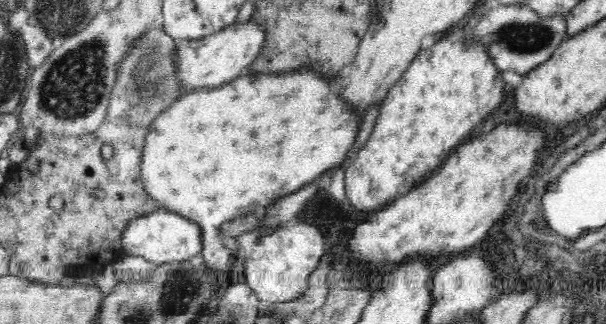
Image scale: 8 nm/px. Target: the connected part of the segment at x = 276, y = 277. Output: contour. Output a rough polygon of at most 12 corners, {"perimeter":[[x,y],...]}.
{"perimeter":[[316,226],[263,233],[244,262],[263,303],[291,302],[327,253]]}

